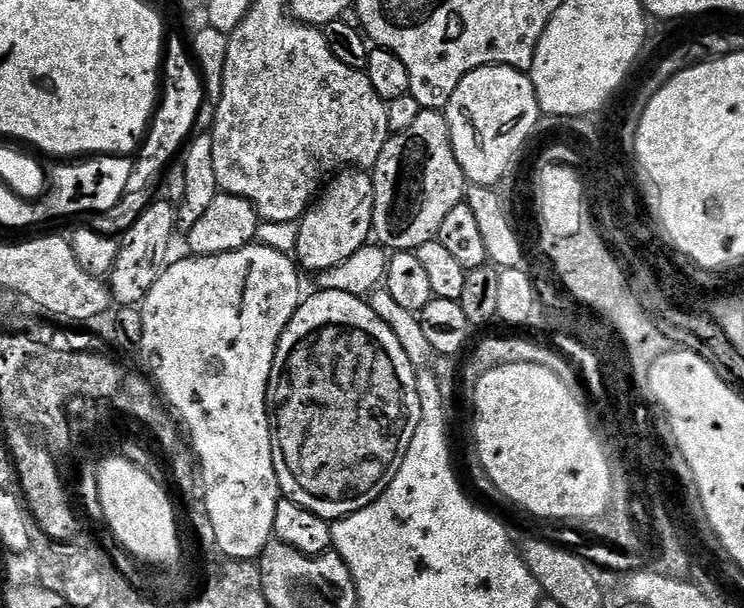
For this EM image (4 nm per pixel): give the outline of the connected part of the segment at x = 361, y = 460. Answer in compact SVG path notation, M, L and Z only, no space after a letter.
M338 290L313 291L313 296L301 303L300 309L286 326L282 338L278 342L278 350L274 358L274 366L268 383L268 398L270 412L274 417L274 431L272 434L272 457L274 470L280 483L283 499L298 502L306 510L318 514L324 520L335 522L344 516L354 514L370 502L374 502L394 482L394 474L398 474L398 466L402 466L402 458L406 458L406 450L410 450L410 441L414 439L414 430L418 430L418 422L422 418L422 402L418 398L418 369L406 358L406 350L402 350L402 342L394 338L394 330L374 314L371 303L367 299L354 294L342 294Z

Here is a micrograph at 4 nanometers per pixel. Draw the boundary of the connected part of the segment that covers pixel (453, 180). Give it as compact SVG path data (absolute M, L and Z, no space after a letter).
M440 110L417 113L397 136L396 133L389 135L371 173L374 182L372 231L385 249L396 252L411 252L437 239L446 214L466 200L464 171L454 154L448 119Z

